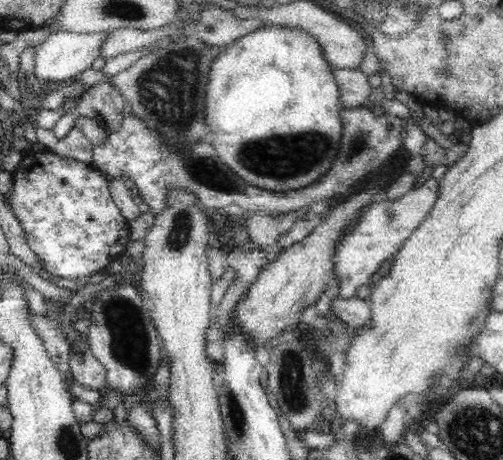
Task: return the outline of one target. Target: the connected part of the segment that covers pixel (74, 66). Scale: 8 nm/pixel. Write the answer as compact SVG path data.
M70 31L52 33L35 50L32 73L44 84L48 82L65 84L68 80L77 80L79 75L90 68L92 62L98 58L104 38L106 38L106 31L94 34L76 34Z

